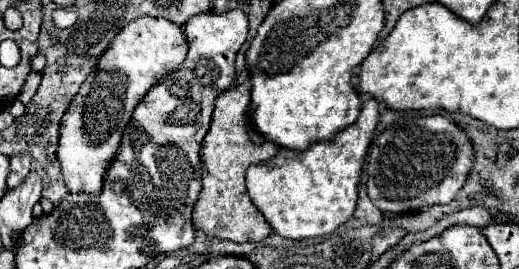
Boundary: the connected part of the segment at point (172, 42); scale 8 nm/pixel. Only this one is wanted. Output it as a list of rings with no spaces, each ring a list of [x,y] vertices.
[[[140,17],[128,23],[112,41],[96,69],[82,83],[76,97],[70,101],[62,121],[56,157],[64,183],[70,193],[98,195],[102,179],[110,167],[128,125],[134,107],[144,99],[152,85],[174,71],[188,53],[184,29],[176,23],[156,17]]]

